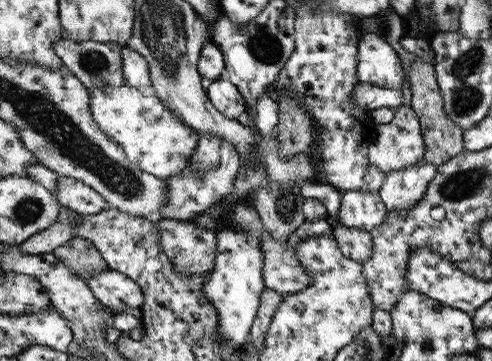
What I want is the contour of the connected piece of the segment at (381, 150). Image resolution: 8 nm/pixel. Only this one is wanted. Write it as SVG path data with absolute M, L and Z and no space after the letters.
M411 106L397 108L393 121L379 124L376 133L374 143L369 146L368 155L373 165L384 170L386 174L420 163L424 159L427 143L424 141L420 118L417 117L416 111Z

